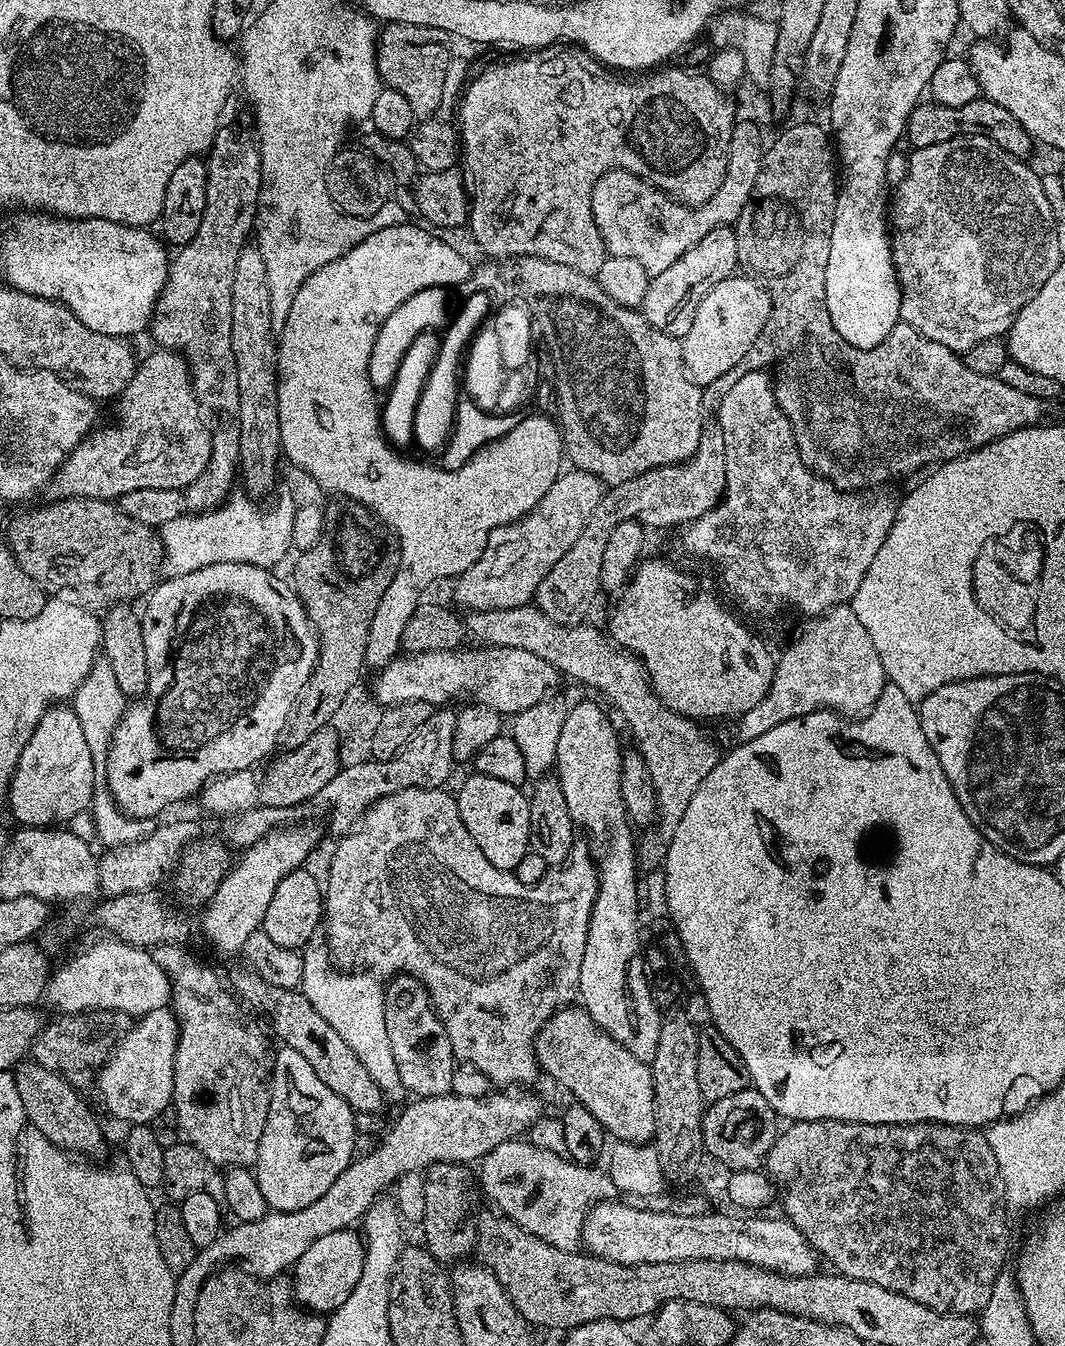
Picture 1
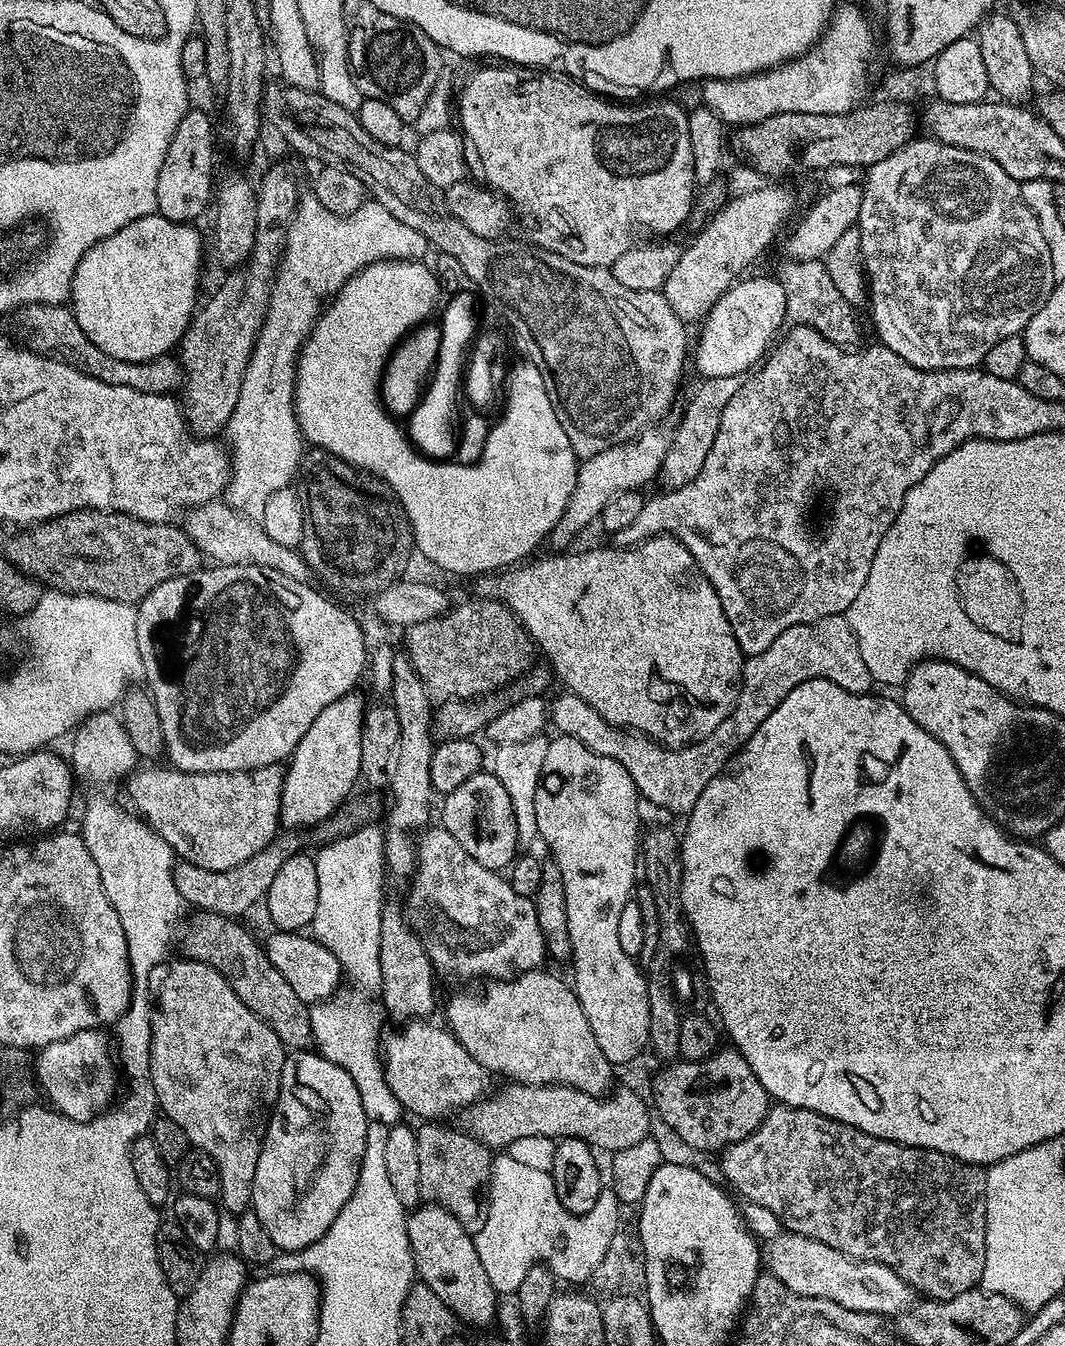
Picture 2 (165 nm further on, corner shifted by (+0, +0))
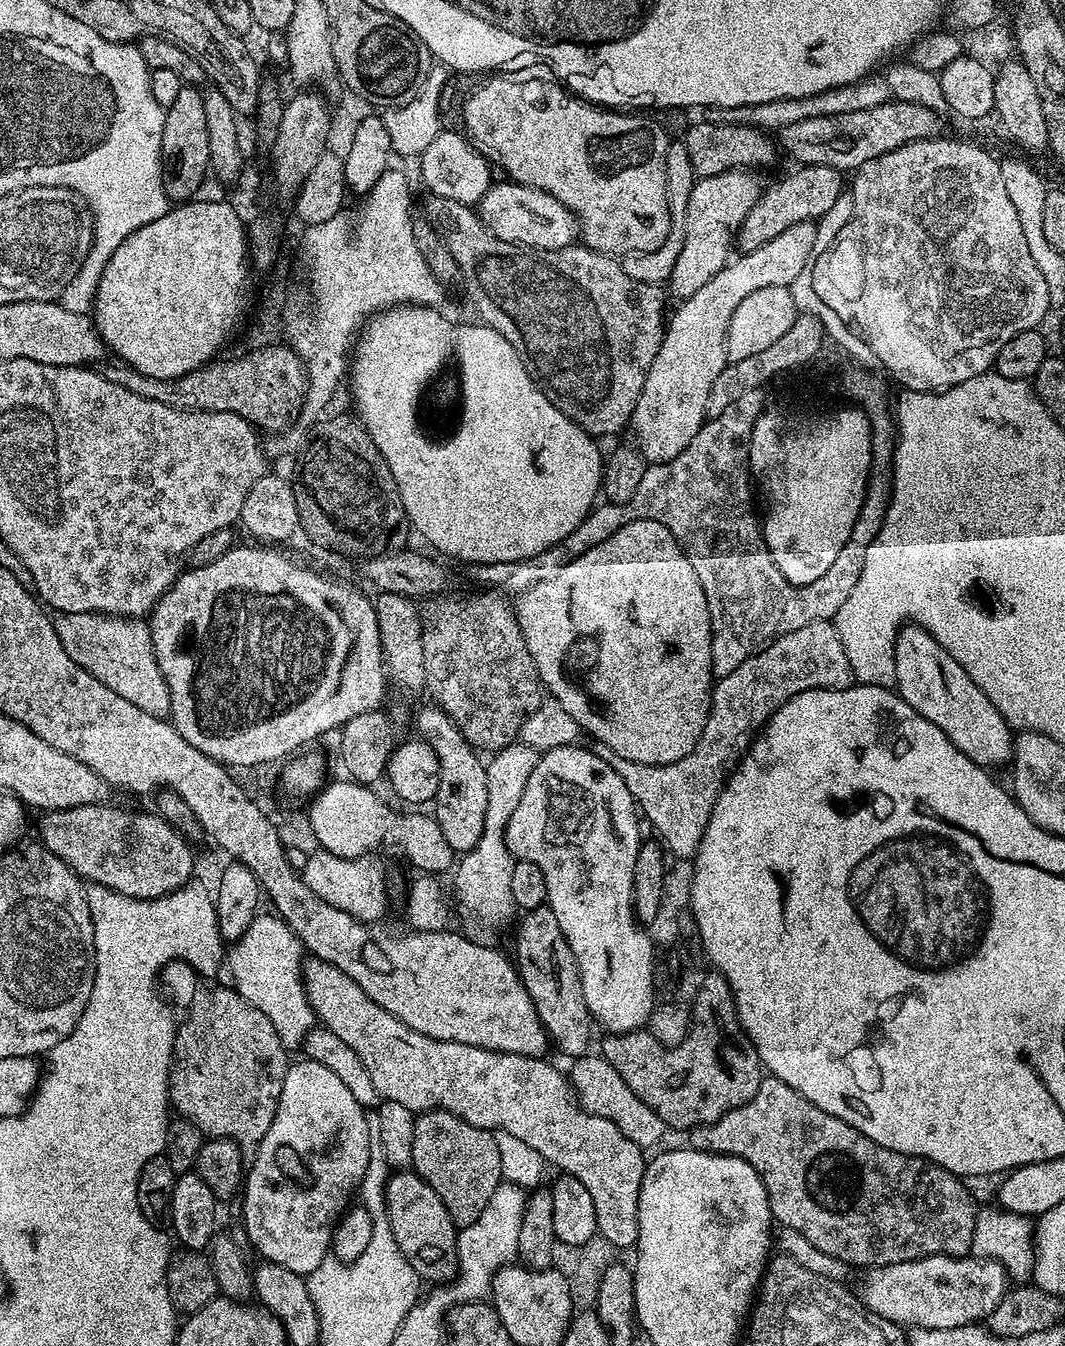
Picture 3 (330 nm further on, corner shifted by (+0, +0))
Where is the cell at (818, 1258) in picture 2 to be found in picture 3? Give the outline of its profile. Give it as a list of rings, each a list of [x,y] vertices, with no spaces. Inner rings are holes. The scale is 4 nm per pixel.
[[[972,1254],[927,1256],[901,1264],[887,1264],[867,1269],[863,1276],[858,1295],[866,1307],[909,1329],[950,1330],[954,1326],[980,1324],[987,1321],[994,1306],[998,1306],[1010,1290],[1008,1271],[997,1260],[985,1260]]]

